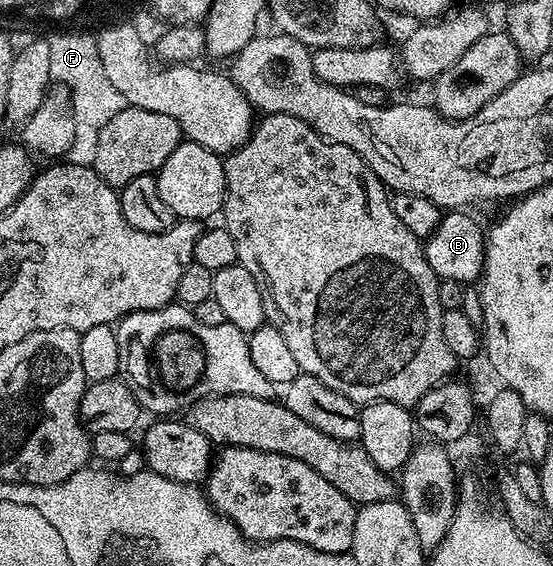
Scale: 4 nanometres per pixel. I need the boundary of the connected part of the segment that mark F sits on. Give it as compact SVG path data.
M66 31L50 35L47 41L52 80L68 90L70 116L74 121L73 145L66 154L67 162L76 166L92 166L97 158L98 135L101 134L103 127L106 127L106 123L114 119L119 111L128 107L127 101L125 96L106 79L93 34Z

